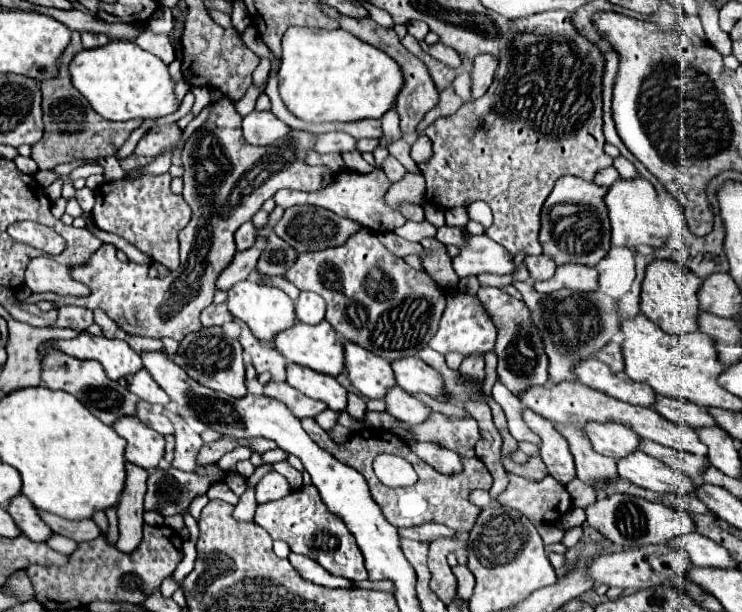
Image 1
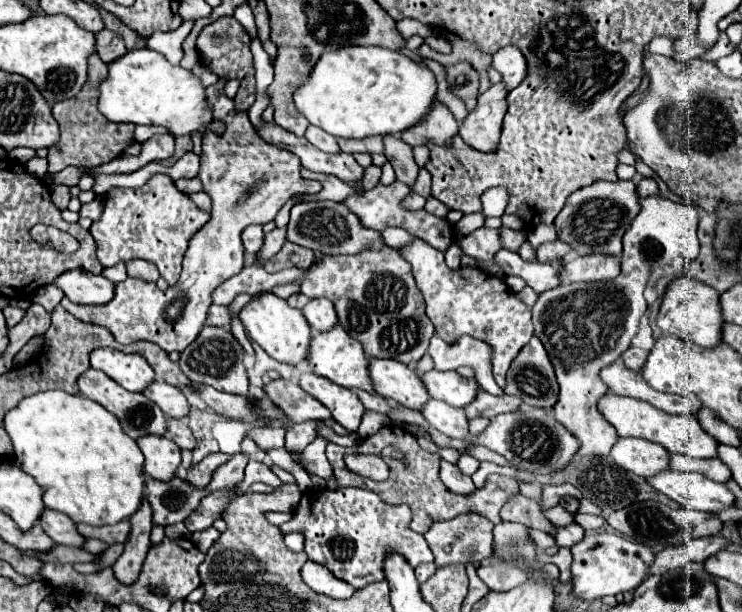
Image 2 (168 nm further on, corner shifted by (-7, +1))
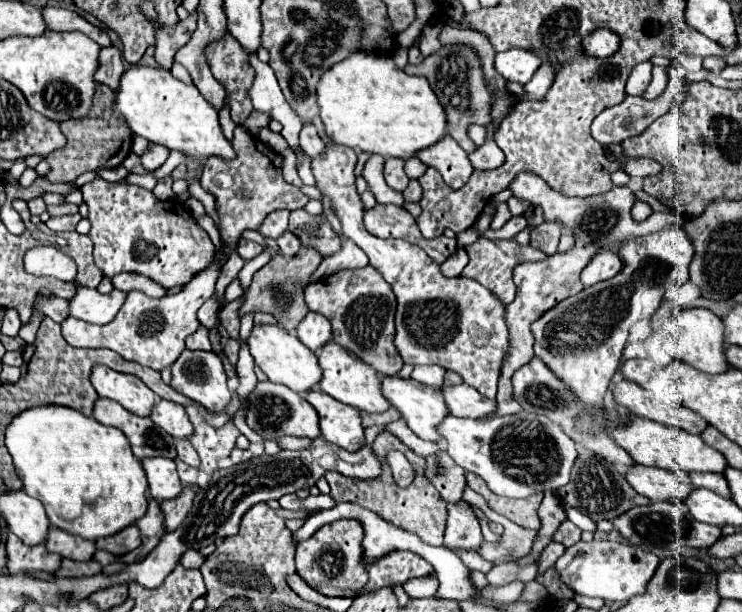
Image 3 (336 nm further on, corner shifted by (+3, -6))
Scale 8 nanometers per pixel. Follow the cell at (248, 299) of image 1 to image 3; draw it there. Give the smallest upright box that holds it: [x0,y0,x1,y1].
[248,325,320,393]

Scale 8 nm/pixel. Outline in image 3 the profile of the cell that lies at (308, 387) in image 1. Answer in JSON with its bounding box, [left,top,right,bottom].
[304,391,364,451]

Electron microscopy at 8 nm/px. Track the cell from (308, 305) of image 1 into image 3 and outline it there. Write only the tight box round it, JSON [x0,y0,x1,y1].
[298,313,332,353]

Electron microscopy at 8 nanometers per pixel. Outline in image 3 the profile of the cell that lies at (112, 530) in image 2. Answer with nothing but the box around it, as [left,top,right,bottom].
[96,525,142,555]

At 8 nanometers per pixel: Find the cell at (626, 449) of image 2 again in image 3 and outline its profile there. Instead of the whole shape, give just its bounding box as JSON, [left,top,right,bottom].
[626,465,694,503]

